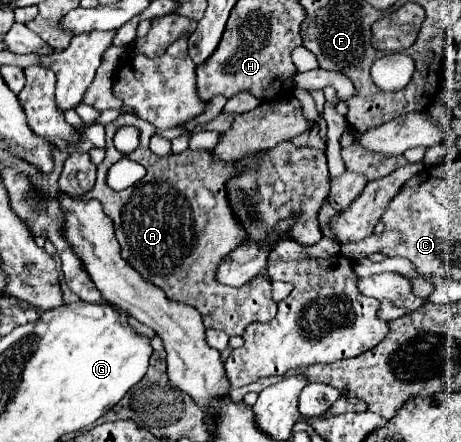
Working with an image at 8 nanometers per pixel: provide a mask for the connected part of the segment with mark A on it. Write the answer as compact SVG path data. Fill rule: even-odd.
M130 114L118 116L118 120L106 124L106 158L98 166L98 178L96 186L88 194L88 198L96 198L102 202L104 212L114 220L116 232L118 232L118 242L122 244L122 252L126 260L152 284L160 286L170 300L176 300L180 304L188 304L196 308L202 314L204 326L222 330L228 336L240 336L250 322L266 322L276 316L276 304L270 298L270 278L268 276L256 276L252 282L234 288L220 284L216 280L218 266L222 260L238 246L248 242L248 232L244 232L242 222L234 216L228 196L226 196L226 182L234 176L238 176L244 166L254 166L256 160L260 160L260 154L246 154L244 158L236 162L222 162L218 156L214 156L208 150L184 150L182 154L170 154L166 158L160 158L150 152L148 148L148 138L150 138L150 124L146 120L140 120ZM120 126L136 126L140 130L140 146L128 154L130 160L140 162L146 168L146 178L134 184L132 188L126 188L122 192L112 192L112 188L106 184L106 168L110 168L114 162L122 158L122 154L114 148L112 136Z

